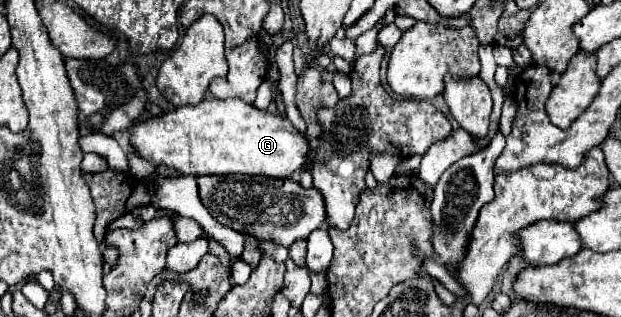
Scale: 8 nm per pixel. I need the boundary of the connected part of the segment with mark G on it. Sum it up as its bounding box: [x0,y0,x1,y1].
[130,99,314,179]

